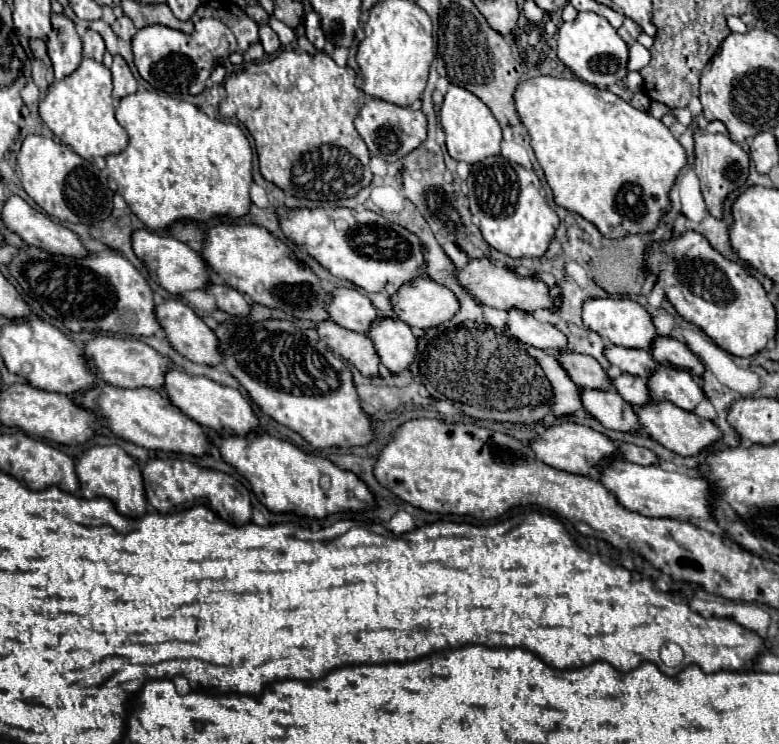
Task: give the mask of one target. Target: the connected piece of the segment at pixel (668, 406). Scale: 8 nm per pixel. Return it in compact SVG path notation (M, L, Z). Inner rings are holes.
M653 401L645 407L641 407L639 421L641 421L643 429L649 431L655 441L659 441L663 447L667 447L669 451L673 451L681 457L695 457L701 451L705 451L707 447L711 447L713 443L723 439L723 433L719 431L719 427L713 425L709 419L701 419L695 413L681 411L679 407L673 407L673 403L669 403L669 401L663 401L663 403Z

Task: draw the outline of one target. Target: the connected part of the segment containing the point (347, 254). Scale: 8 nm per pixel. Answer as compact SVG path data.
M283 209L279 211L283 233L303 245L335 277L347 279L365 291L383 291L389 297L425 273L425 249L421 239L409 229L385 217L359 209Z

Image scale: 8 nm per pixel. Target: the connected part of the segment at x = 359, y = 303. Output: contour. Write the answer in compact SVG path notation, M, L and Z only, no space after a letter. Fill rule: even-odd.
M337 289L333 301L329 305L331 321L339 323L345 329L357 333L369 333L373 323L379 319L375 305L369 301L367 295L359 293L357 289Z

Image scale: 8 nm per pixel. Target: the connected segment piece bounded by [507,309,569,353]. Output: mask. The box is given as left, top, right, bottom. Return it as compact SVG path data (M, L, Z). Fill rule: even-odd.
M519 309L509 311L507 329L511 335L515 335L525 345L533 345L537 349L551 349L555 353L569 351L565 333L561 333L551 323L539 323L533 315L525 311L519 311Z

